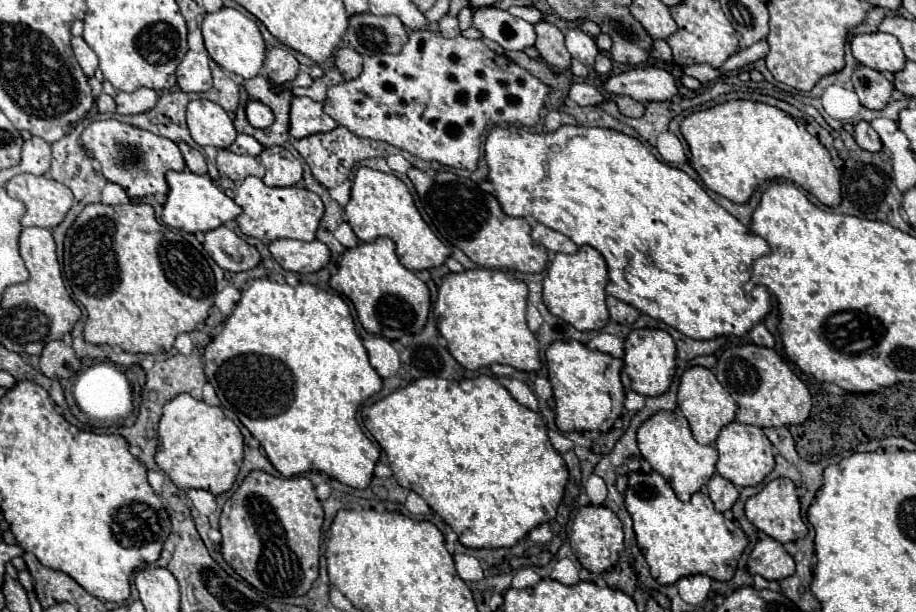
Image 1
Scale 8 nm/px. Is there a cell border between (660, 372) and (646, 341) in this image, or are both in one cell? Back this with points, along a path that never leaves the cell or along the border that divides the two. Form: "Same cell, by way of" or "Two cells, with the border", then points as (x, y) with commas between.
Same cell, by way of (655, 355)

